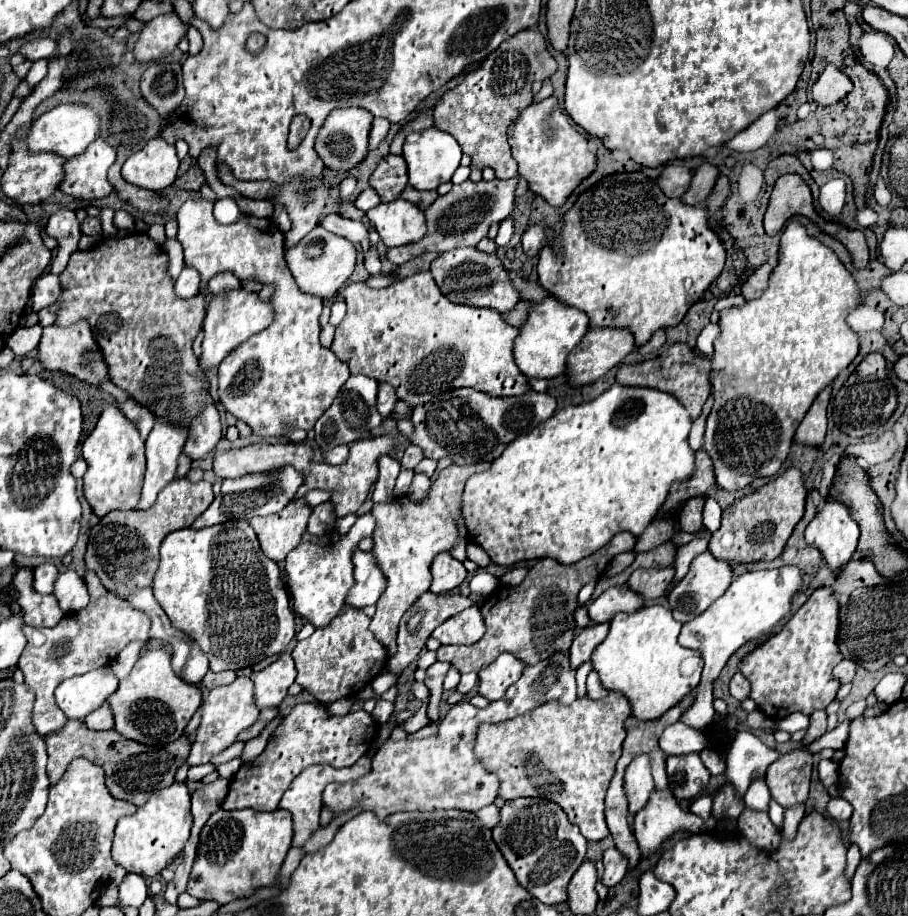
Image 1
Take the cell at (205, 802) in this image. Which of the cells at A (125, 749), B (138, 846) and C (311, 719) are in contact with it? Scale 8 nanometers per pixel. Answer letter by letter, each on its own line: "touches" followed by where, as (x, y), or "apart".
A: apart
B: touches (191, 813)
C: touches (225, 794)

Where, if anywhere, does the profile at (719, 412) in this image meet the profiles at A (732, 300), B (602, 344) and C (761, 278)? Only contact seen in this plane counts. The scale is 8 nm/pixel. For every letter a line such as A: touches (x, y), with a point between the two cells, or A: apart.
A: touches (734, 306)
B: apart
C: touches (765, 289)

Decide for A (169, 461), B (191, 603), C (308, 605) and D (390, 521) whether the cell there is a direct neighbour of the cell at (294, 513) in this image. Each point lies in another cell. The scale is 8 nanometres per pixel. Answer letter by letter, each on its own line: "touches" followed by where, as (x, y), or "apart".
A: apart
B: touches (259, 543)
C: touches (297, 545)
D: apart

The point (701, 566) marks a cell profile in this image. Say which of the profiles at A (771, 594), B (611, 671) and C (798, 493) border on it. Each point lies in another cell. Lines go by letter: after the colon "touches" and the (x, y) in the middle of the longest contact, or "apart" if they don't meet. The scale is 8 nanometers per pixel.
A: touches (709, 605)
B: touches (673, 615)
C: touches (719, 559)

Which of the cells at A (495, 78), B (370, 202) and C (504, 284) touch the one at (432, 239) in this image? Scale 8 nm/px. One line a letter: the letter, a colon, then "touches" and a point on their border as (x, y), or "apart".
A: touches (505, 179)
B: apart
C: touches (457, 247)

